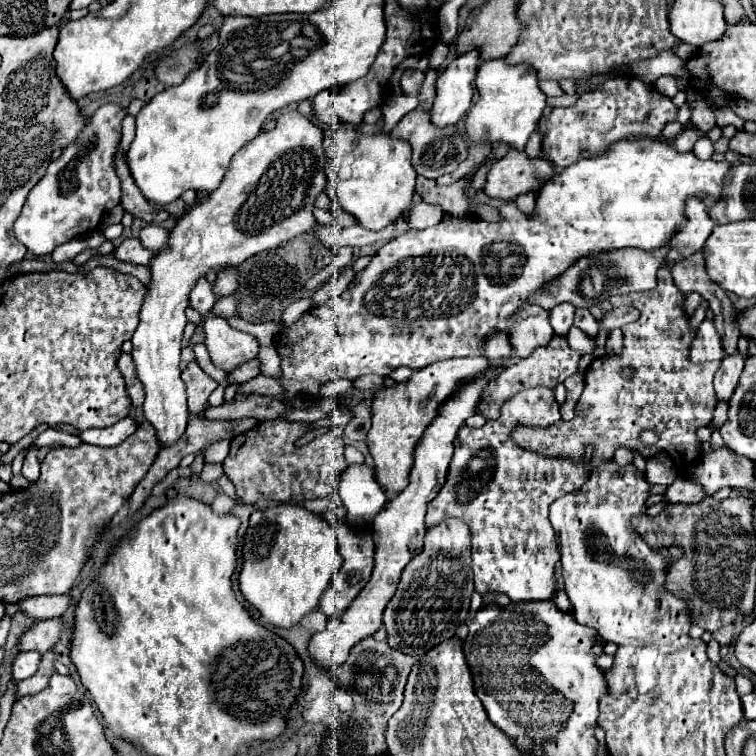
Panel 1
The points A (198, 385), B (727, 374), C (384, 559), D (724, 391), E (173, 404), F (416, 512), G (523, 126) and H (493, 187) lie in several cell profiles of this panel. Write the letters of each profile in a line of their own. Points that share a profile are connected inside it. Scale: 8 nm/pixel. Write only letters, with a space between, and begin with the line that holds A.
A
B D
C F
E
G
H

